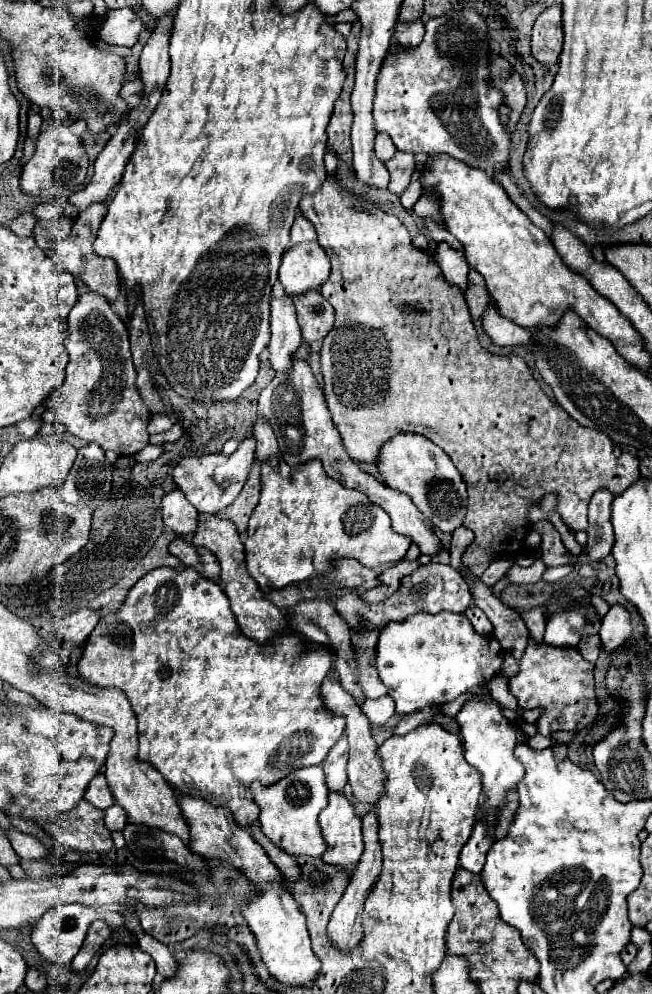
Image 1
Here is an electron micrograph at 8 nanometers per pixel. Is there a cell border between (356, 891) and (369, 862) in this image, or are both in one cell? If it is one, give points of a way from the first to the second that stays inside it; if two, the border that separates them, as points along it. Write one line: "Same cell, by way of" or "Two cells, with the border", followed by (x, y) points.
Same cell, by way of (363, 878)

